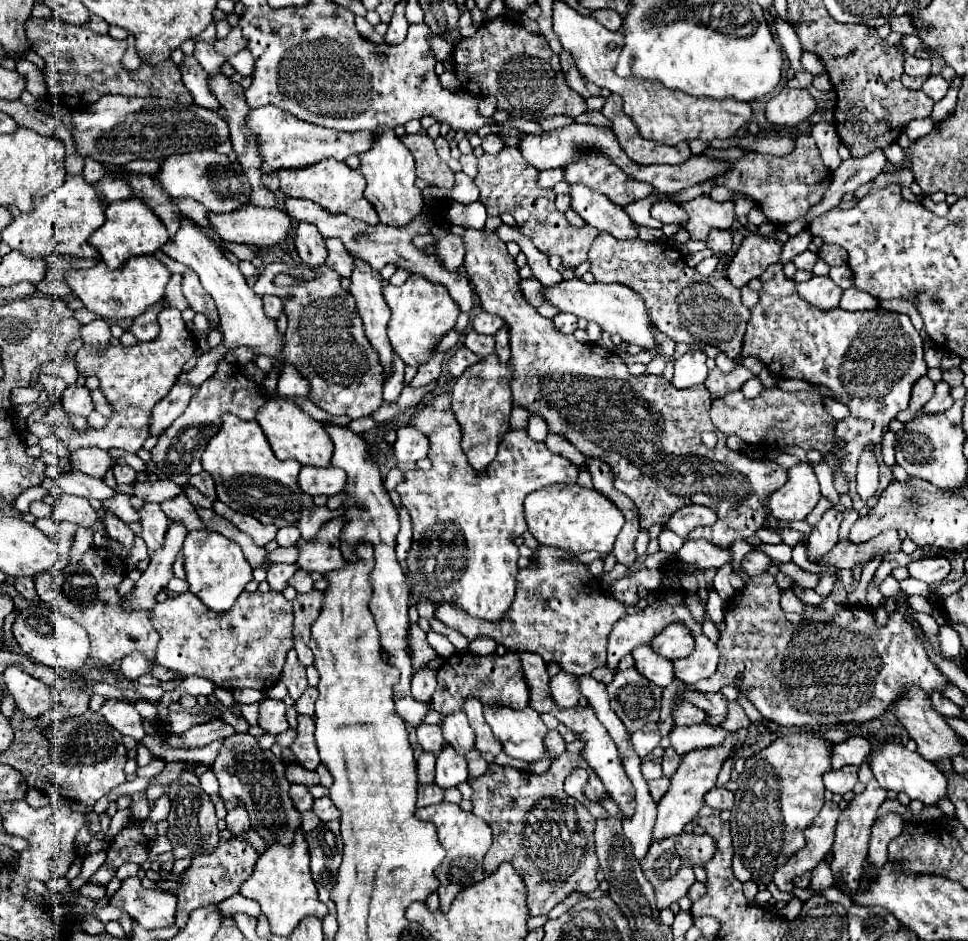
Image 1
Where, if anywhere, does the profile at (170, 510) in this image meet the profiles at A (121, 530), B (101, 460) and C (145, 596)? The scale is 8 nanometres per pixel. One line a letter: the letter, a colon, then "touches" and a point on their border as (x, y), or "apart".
A: apart
B: apart
C: touches (183, 523)

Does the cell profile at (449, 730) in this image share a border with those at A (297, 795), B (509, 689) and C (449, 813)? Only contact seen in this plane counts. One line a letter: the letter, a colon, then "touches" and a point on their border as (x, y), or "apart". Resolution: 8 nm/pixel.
A: apart
B: touches (453, 712)
C: apart

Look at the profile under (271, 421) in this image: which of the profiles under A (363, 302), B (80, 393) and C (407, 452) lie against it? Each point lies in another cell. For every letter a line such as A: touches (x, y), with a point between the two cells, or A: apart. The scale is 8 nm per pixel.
A: apart
B: apart
C: apart

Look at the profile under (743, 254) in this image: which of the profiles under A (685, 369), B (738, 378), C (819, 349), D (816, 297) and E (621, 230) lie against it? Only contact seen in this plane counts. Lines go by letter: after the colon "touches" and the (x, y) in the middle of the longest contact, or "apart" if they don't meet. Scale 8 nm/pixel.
A: apart
B: apart
C: touches (767, 266)
D: apart
E: apart

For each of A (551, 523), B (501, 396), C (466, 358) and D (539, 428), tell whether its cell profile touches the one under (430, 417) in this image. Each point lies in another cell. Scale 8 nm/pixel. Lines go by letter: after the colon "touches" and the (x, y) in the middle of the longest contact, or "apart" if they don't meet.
A: touches (536, 491)
B: touches (461, 435)
C: apart
D: touches (532, 438)

